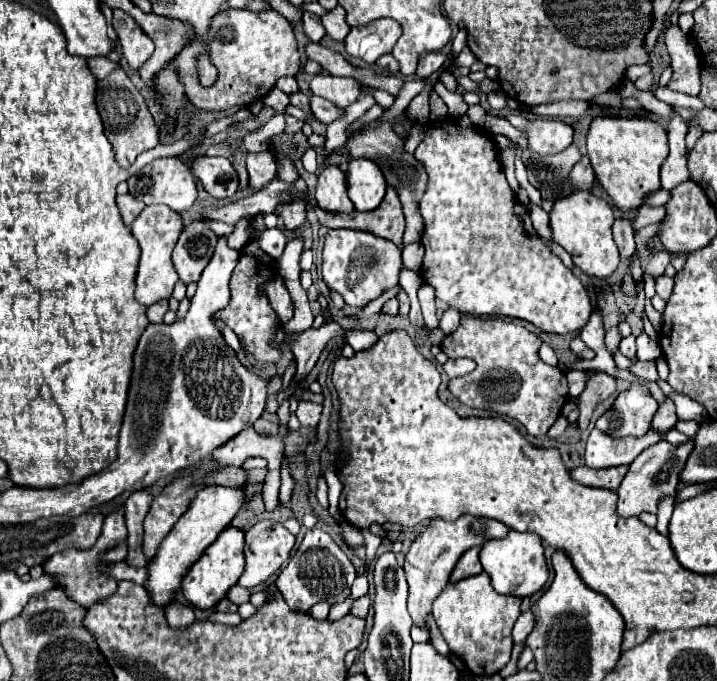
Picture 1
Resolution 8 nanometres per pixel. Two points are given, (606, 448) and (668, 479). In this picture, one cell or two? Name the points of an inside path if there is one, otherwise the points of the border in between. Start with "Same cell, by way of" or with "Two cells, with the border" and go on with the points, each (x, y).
Two cells, with the border (629, 466), (642, 451), (655, 445), (663, 438)

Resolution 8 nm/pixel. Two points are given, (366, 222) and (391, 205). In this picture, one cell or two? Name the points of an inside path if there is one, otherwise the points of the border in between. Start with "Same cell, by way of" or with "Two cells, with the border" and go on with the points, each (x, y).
Same cell, by way of (379, 212)

